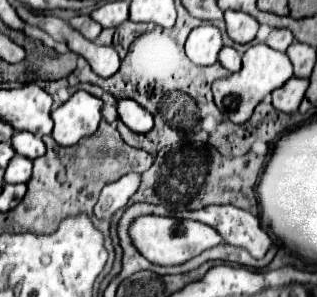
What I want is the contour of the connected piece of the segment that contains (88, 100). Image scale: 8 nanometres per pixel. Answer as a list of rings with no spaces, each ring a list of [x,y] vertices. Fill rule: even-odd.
[[[77,91],[67,103],[57,107],[53,117],[53,139],[59,145],[75,145],[83,137],[89,137],[97,131],[101,121],[103,101],[93,97],[87,91]]]

